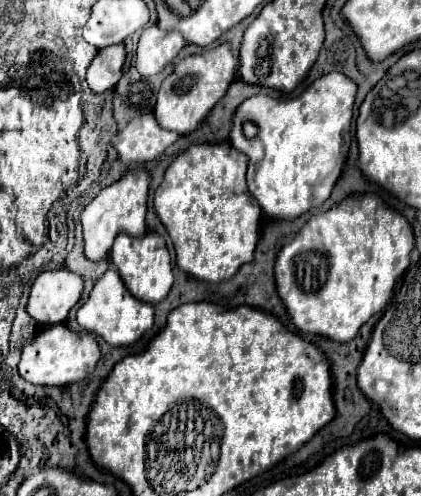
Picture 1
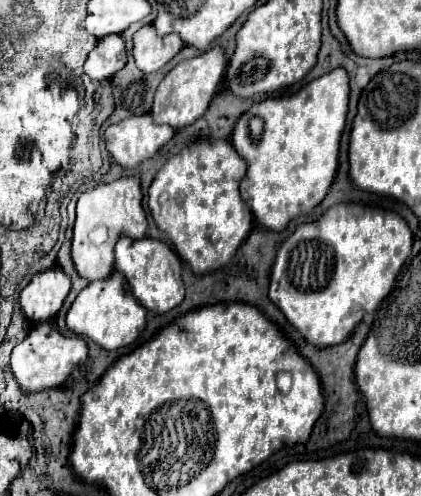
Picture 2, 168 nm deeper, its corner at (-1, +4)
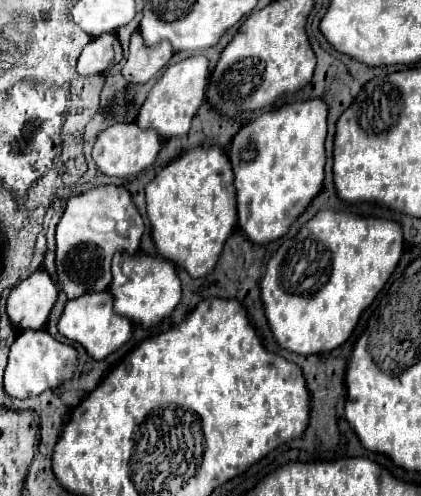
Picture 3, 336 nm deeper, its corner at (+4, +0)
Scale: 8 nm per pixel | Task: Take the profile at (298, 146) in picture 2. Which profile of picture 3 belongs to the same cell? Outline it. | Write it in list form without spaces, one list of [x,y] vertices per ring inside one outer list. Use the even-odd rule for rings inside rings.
[[[307,99],[301,103],[287,103],[275,111],[265,111],[245,123],[231,141],[229,161],[235,173],[239,227],[253,243],[269,243],[283,237],[289,225],[305,211],[311,199],[321,191],[325,177],[325,137],[327,137],[329,107],[323,99]]]

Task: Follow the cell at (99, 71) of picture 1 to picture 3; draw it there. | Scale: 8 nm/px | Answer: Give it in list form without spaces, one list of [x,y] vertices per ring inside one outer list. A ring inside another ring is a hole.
[[[109,33],[101,35],[97,39],[91,39],[91,43],[83,49],[79,63],[77,63],[77,73],[79,75],[101,75],[105,69],[121,61],[121,43],[119,39]]]

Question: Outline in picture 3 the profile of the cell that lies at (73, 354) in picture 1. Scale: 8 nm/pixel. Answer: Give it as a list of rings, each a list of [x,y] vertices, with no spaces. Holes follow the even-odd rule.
[[[21,331],[11,345],[3,385],[5,391],[13,397],[27,399],[27,397],[37,397],[47,389],[57,389],[61,383],[69,381],[73,377],[73,371],[77,367],[77,351],[75,347],[61,343],[53,339],[47,331]]]

